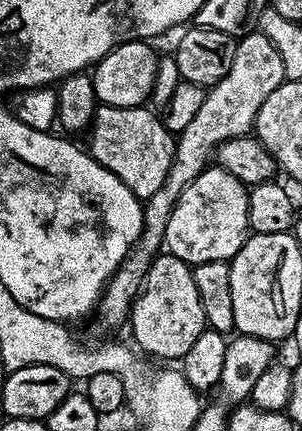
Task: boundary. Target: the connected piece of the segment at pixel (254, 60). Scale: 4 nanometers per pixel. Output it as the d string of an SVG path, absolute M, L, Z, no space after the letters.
M252 31L236 40L233 63L229 66L229 71L225 71L225 79L207 89L205 103L201 103L197 116L186 125L185 131L177 134L175 158L169 175L165 175L165 183L157 190L157 195L149 198L143 210L143 236L107 282L97 306L97 317L111 325L119 325L122 321L124 324L128 320L131 304L143 287L147 268L163 245L165 227L169 223L169 215L173 215L181 191L185 191L185 187L189 187L189 183L193 183L197 175L208 169L221 143L248 136L254 130L261 103L265 103L265 99L269 99L269 95L273 95L273 91L277 91L277 87L281 87L284 80L285 63L281 63L277 47L269 43L266 35Z

